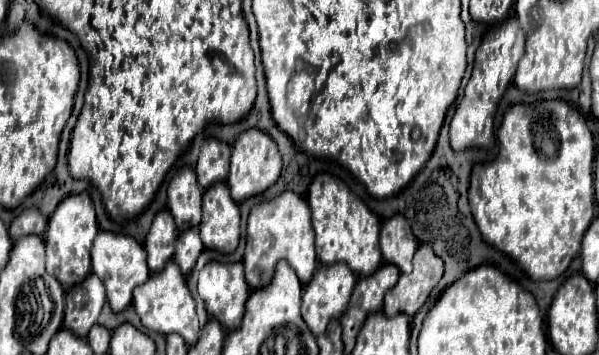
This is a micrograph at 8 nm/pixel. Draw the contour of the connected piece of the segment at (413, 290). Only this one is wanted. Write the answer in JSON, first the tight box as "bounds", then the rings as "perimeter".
{"bounds":[383,244,443,316],"perimeter":[[[421,244],[413,258],[413,272],[401,274],[399,282],[385,294],[383,312],[385,314],[397,314],[405,312],[407,316],[413,316],[421,304],[427,300],[433,286],[443,276],[443,260],[431,250],[429,244]]]}

